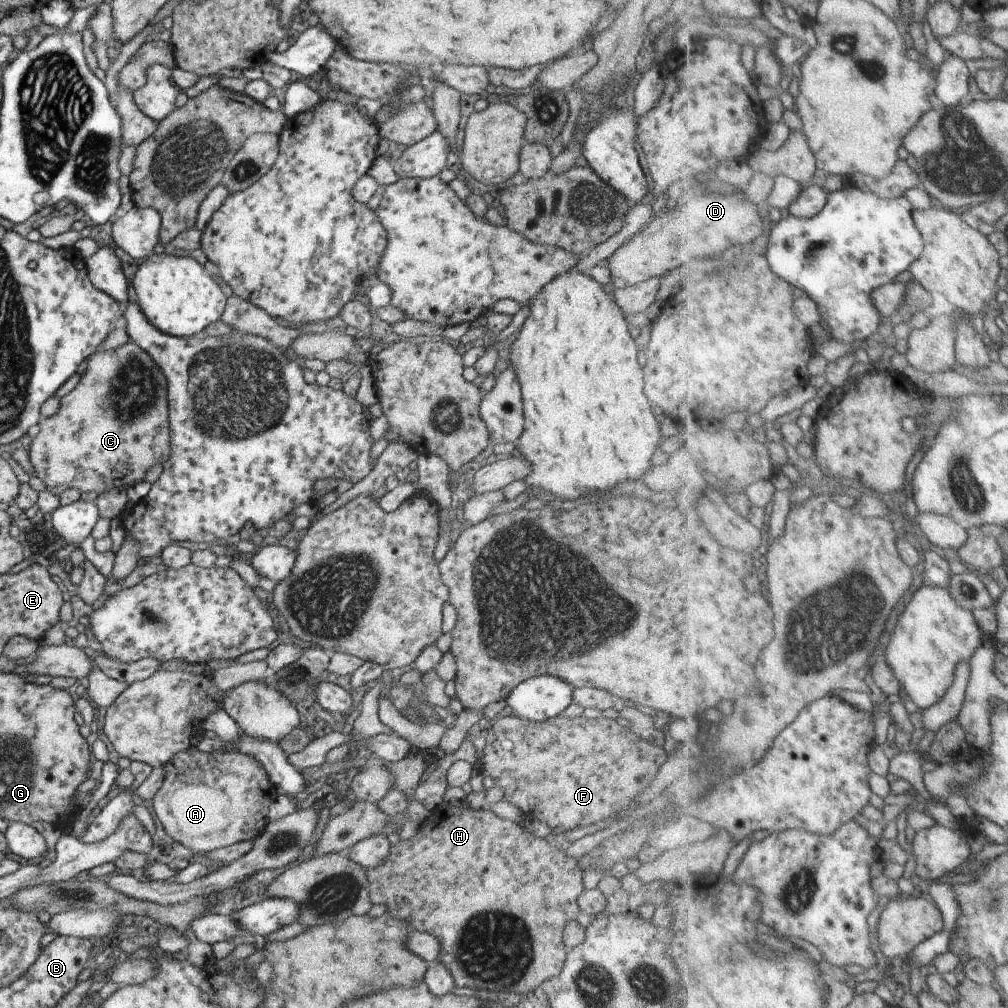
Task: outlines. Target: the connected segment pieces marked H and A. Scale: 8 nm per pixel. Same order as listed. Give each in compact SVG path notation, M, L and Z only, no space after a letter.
M441 802L431 810L423 824L417 828L413 836L394 844L389 843L386 859L374 869L366 869L368 880L368 897L370 903L385 903L387 913L392 917L399 917L410 922L412 930L421 931L434 936L439 943L439 961L452 976L454 986L467 986L467 988L483 988L483 990L509 990L509 992L531 992L537 988L543 980L553 978L561 972L564 958L566 957L565 946L562 941L562 930L567 922L577 916L579 910L576 905L577 897L584 891L582 874L577 870L576 860L562 854L558 845L550 839L539 839L526 832L522 823L514 823L509 819L498 818L486 807L477 810L467 805Z
M193 746L195 749L181 749L177 751L174 755L171 755L160 767L163 770L163 780L160 788L156 791L152 797L151 806L153 807L153 812L161 828L165 831L167 836L170 836L176 844L185 845L190 852L209 852L214 848L221 848L223 846L229 846L230 844L237 844L243 840L253 840L260 832L261 829L266 825L267 821L267 806L277 795L276 788L272 784L271 779L268 777L268 774L264 771L262 764L257 762L257 759L254 759L251 755L243 754L241 751L223 751L217 749L214 751L200 751Z

